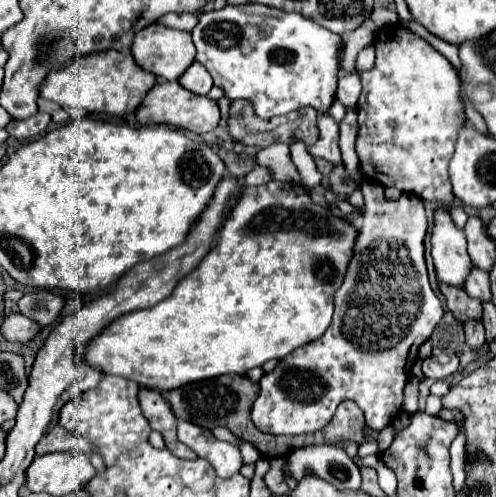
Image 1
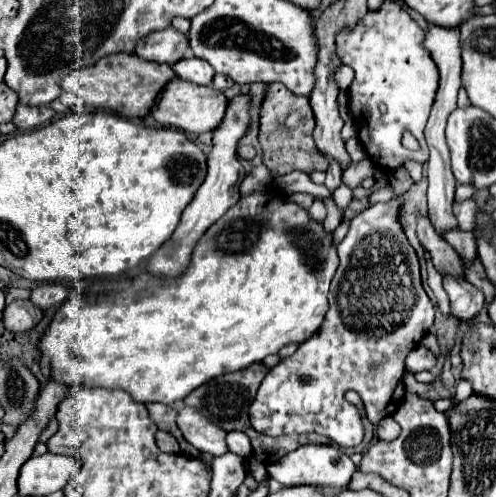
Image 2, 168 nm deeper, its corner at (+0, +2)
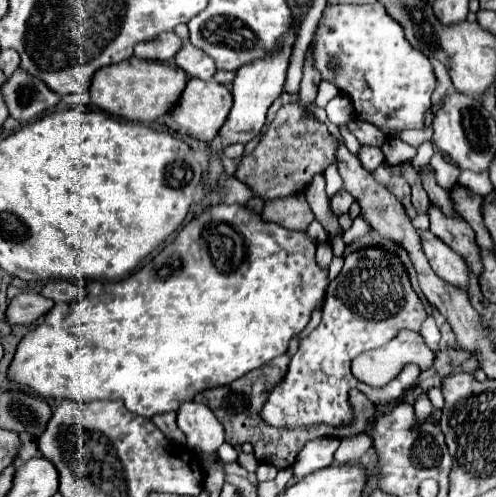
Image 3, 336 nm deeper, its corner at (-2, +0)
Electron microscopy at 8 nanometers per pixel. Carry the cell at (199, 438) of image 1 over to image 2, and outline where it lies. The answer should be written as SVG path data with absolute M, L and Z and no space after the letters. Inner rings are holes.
M183 407L177 415L177 425L183 433L183 437L199 451L211 453L213 457L227 453L227 443L225 443L225 431L211 423L207 417L203 417L199 411L193 407Z

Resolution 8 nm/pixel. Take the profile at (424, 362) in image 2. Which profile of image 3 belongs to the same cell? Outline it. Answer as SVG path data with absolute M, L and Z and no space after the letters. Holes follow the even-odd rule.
M401 331L391 343L387 343L387 347L383 349L375 349L375 351L367 351L367 353L361 353L359 357L353 359L353 373L359 381L371 385L371 387L383 387L387 385L389 381L393 381L401 371L403 367L407 365L417 365L421 371L427 371L435 361L435 353L425 345L423 337L415 331Z

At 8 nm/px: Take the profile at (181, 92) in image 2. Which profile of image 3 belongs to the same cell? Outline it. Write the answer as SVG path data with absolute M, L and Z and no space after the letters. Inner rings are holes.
M189 79L187 87L183 89L179 101L163 115L163 123L181 135L191 135L199 141L211 141L219 127L225 123L229 111L233 105L233 95L225 85L219 85L217 81L201 81L201 79Z

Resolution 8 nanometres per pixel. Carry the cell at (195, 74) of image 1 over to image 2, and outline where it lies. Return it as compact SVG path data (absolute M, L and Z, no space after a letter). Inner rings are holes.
M197 57L177 61L173 65L173 71L177 73L177 77L191 81L191 83L197 83L197 85L211 85L211 79L215 75L213 67L207 61L197 59Z

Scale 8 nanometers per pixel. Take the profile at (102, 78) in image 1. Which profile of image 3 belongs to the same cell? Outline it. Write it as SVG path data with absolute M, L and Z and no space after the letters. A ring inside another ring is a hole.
M131 57L115 65L105 65L103 69L99 69L99 73L95 73L89 87L91 105L105 113L123 117L127 121L149 123L165 115L171 109L171 105L175 105L187 79L189 77L183 69L173 69L167 63L143 61L143 59Z

